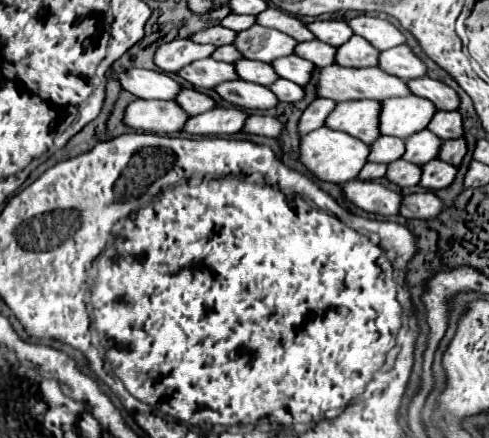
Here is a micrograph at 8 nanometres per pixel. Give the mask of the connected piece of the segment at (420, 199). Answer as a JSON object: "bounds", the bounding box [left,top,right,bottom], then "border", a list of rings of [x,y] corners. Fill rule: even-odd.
{"bounds":[401,192,445,220],"border":[[[419,192],[403,198],[401,216],[405,218],[417,218],[417,220],[431,220],[441,214],[445,208],[443,200],[433,192]]]}

